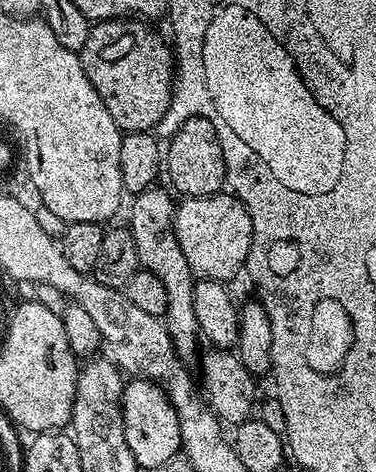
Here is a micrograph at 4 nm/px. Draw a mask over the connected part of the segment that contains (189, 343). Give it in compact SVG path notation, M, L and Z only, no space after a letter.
M148 187L133 197L134 205L130 208L128 227L136 242L139 265L145 271L156 274L156 278L160 278L160 283L164 285L164 291L168 293L168 306L164 317L168 338L172 340L172 346L183 364L193 366L200 360L200 347L198 348L200 329L196 322L196 290L194 289L196 278L188 266L188 258L184 258L184 250L180 250L180 242L176 242L175 197L165 187L164 189L158 187Z

